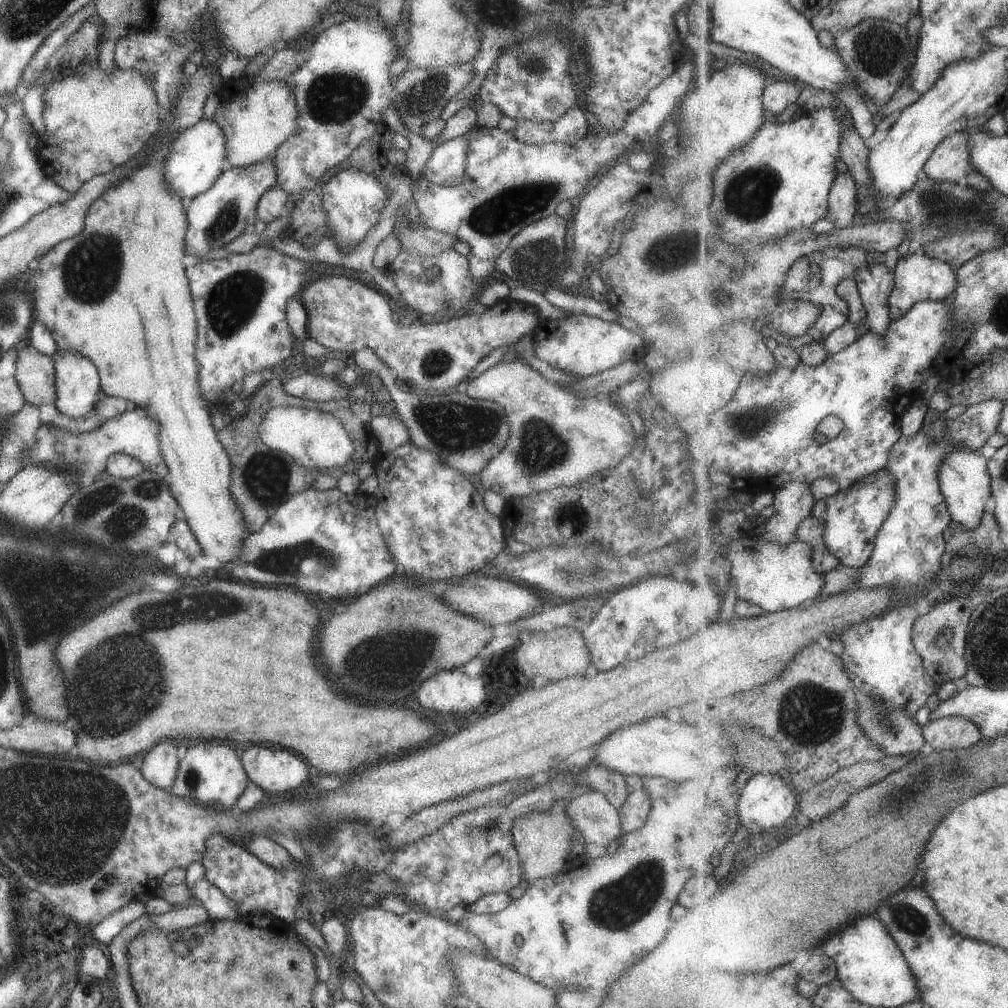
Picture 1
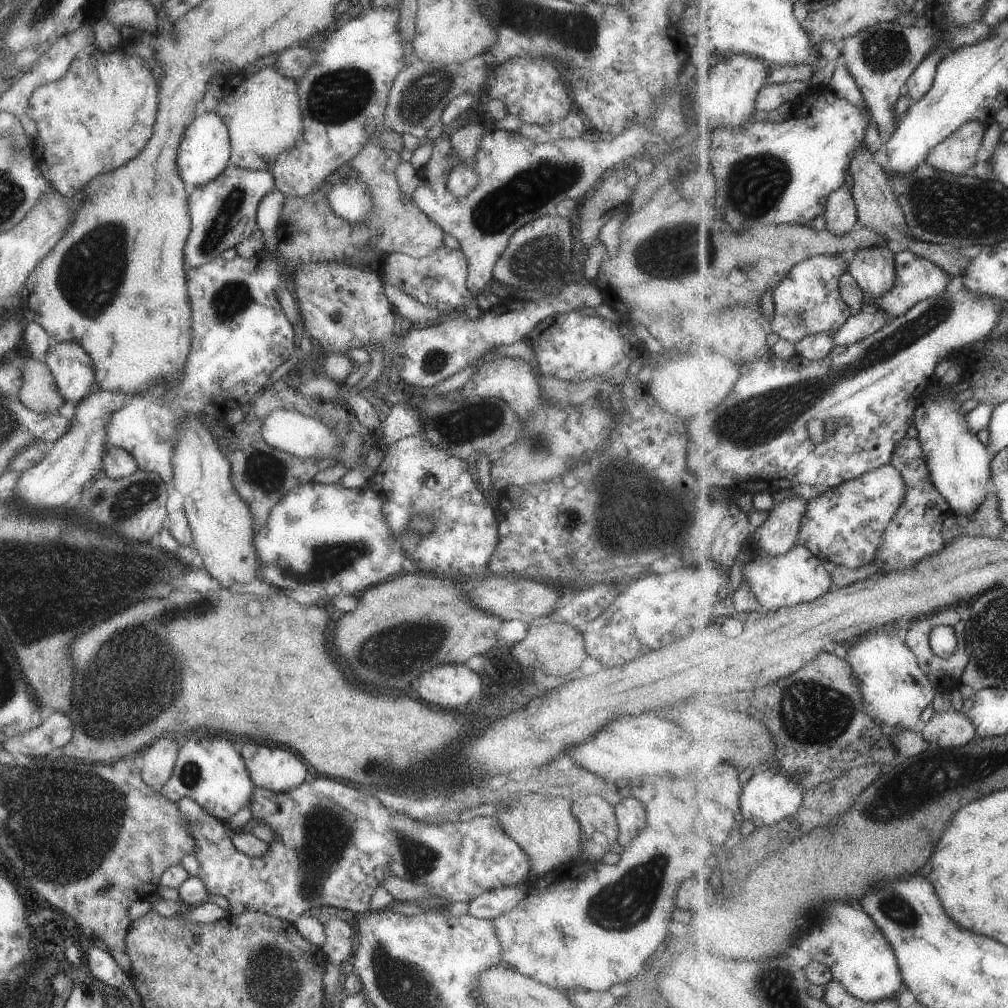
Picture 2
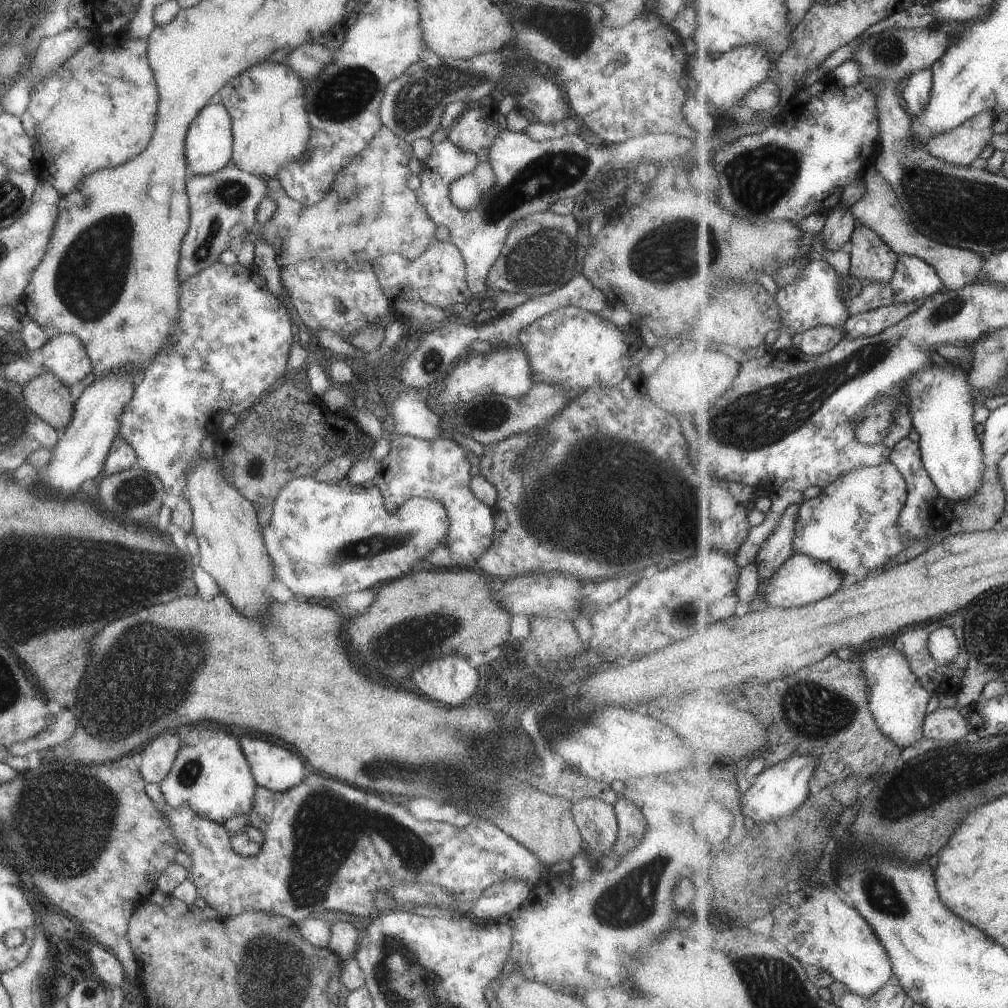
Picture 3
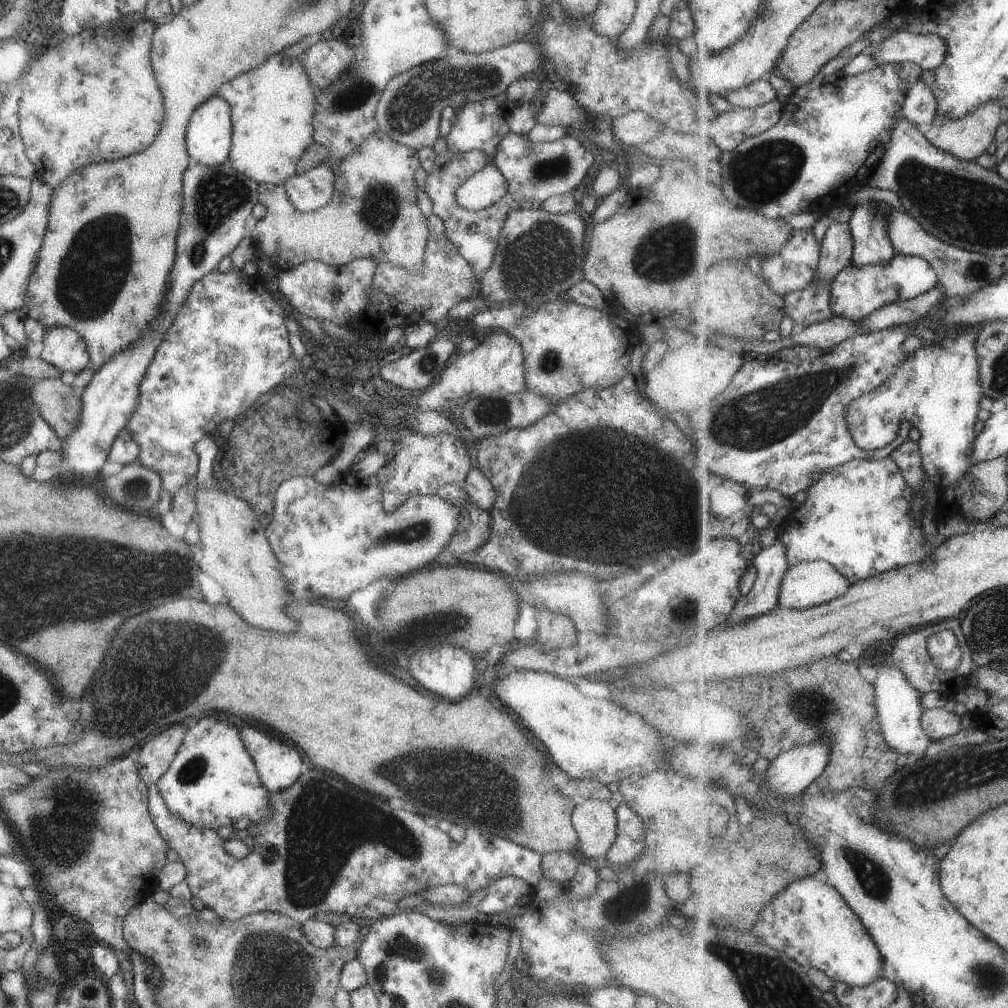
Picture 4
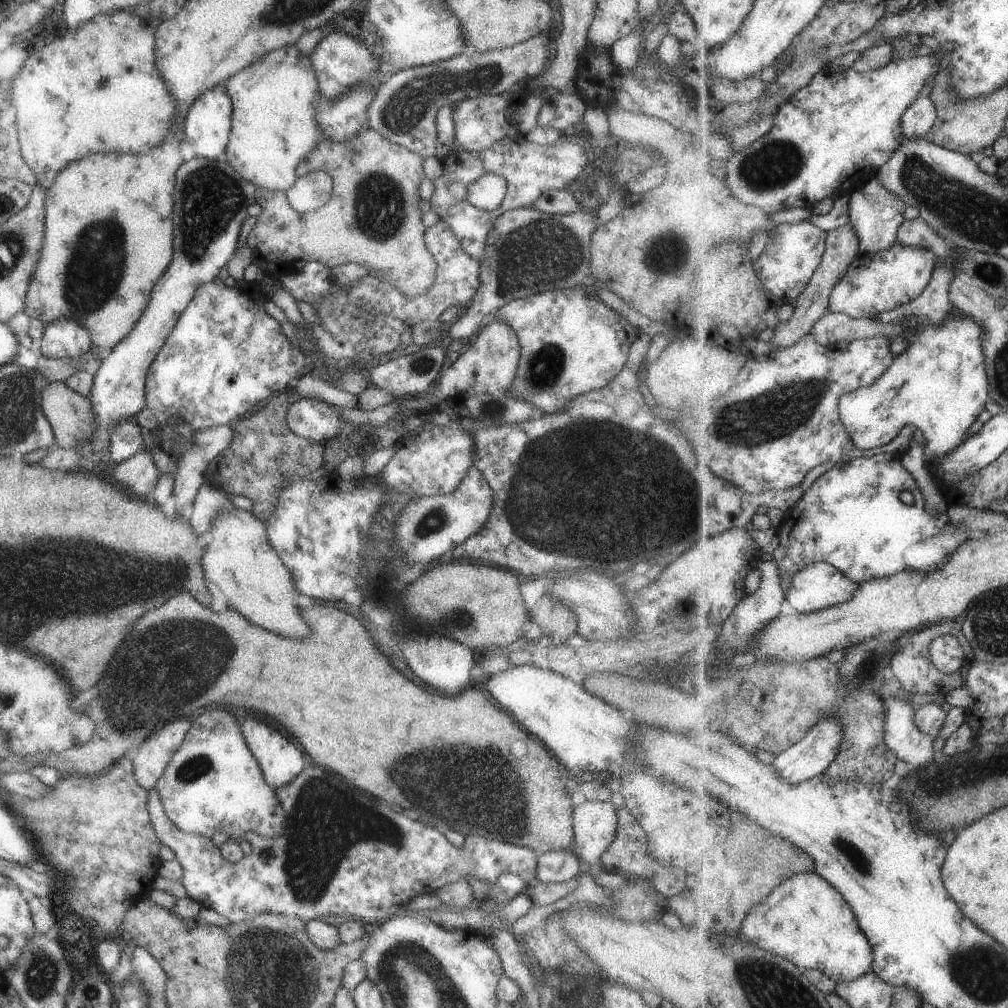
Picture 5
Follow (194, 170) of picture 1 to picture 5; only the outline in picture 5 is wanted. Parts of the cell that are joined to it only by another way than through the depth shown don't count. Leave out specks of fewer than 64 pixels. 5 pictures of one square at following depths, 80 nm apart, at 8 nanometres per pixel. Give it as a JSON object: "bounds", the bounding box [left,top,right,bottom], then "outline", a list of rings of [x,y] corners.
{"bounds":[182,84,231,159],"outline":[[[221,84],[203,90],[190,102],[182,124],[182,137],[191,145],[195,157],[222,159],[230,129],[231,111],[231,99]]]}

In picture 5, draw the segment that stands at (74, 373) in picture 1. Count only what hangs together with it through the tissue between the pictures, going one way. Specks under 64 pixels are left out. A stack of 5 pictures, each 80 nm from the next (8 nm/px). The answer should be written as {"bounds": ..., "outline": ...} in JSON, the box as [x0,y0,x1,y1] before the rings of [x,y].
{"bounds":[39,317,91,359],"outline":[[[57,317],[44,325],[39,338],[39,352],[50,359],[79,358],[91,348],[87,330],[74,320]]]}

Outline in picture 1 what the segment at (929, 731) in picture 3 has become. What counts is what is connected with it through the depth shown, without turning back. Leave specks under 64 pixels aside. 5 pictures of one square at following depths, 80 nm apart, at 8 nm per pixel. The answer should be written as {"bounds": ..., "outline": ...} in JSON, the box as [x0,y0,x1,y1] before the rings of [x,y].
{"bounds":[922,716,983,752],"outline":[[[962,716],[931,720],[922,731],[926,742],[937,752],[969,748],[983,739],[982,730]]]}

